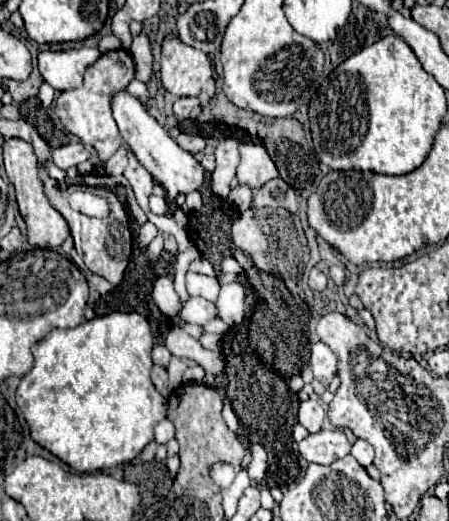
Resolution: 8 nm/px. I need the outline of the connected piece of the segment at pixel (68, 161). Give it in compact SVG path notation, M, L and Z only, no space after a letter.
M70 143L58 149L52 149L52 163L60 169L74 167L90 157L90 151L82 143Z

